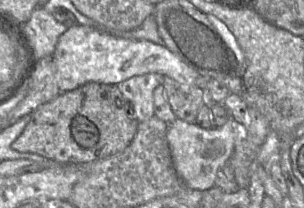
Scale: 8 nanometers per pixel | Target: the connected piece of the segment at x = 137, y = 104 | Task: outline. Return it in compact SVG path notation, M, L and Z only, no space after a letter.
M147 73L133 76L117 85L131 104L130 109L139 123L155 115L153 92L163 82L163 77L158 73Z

